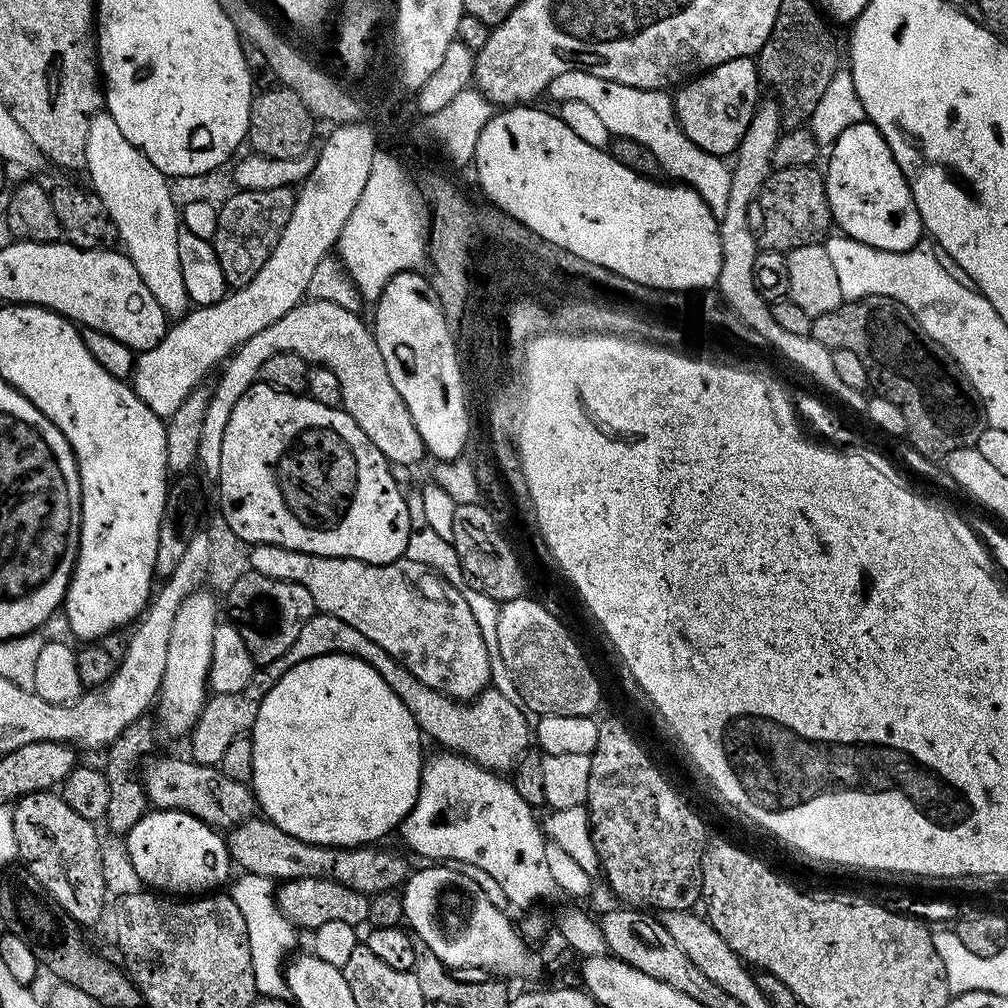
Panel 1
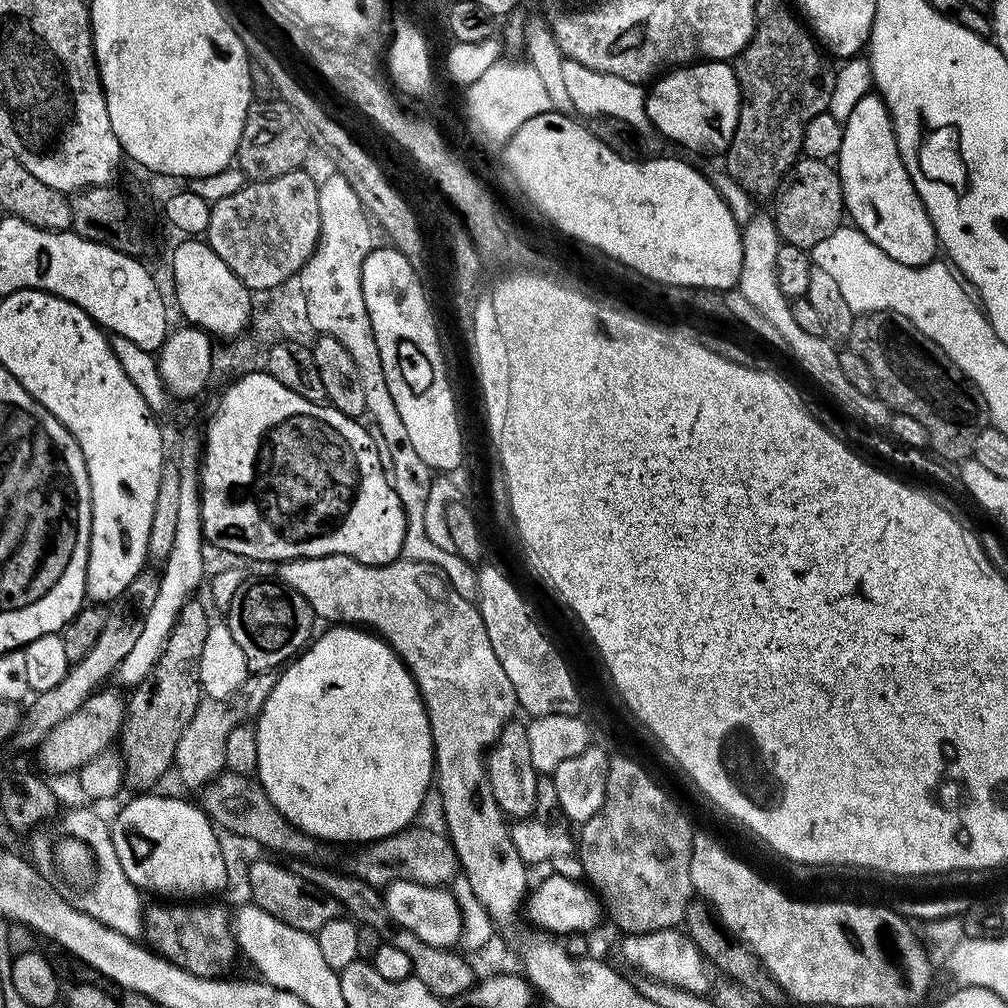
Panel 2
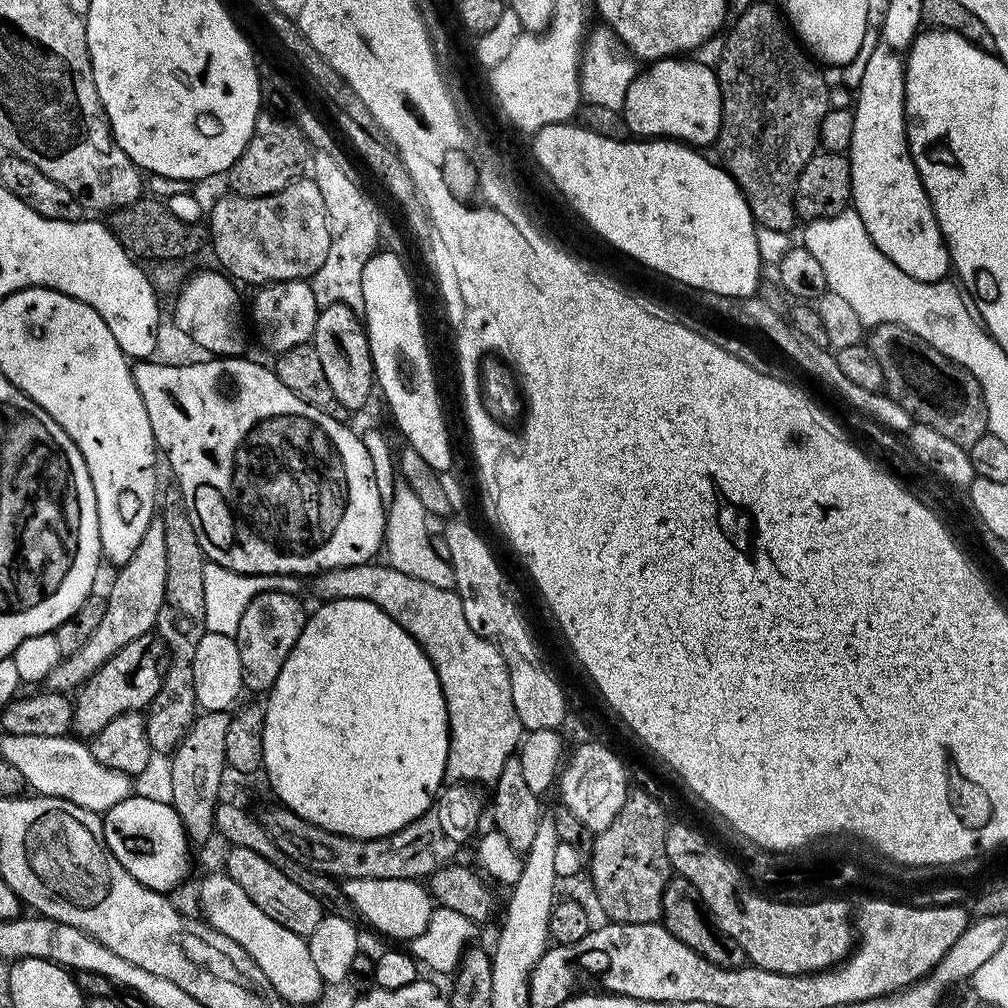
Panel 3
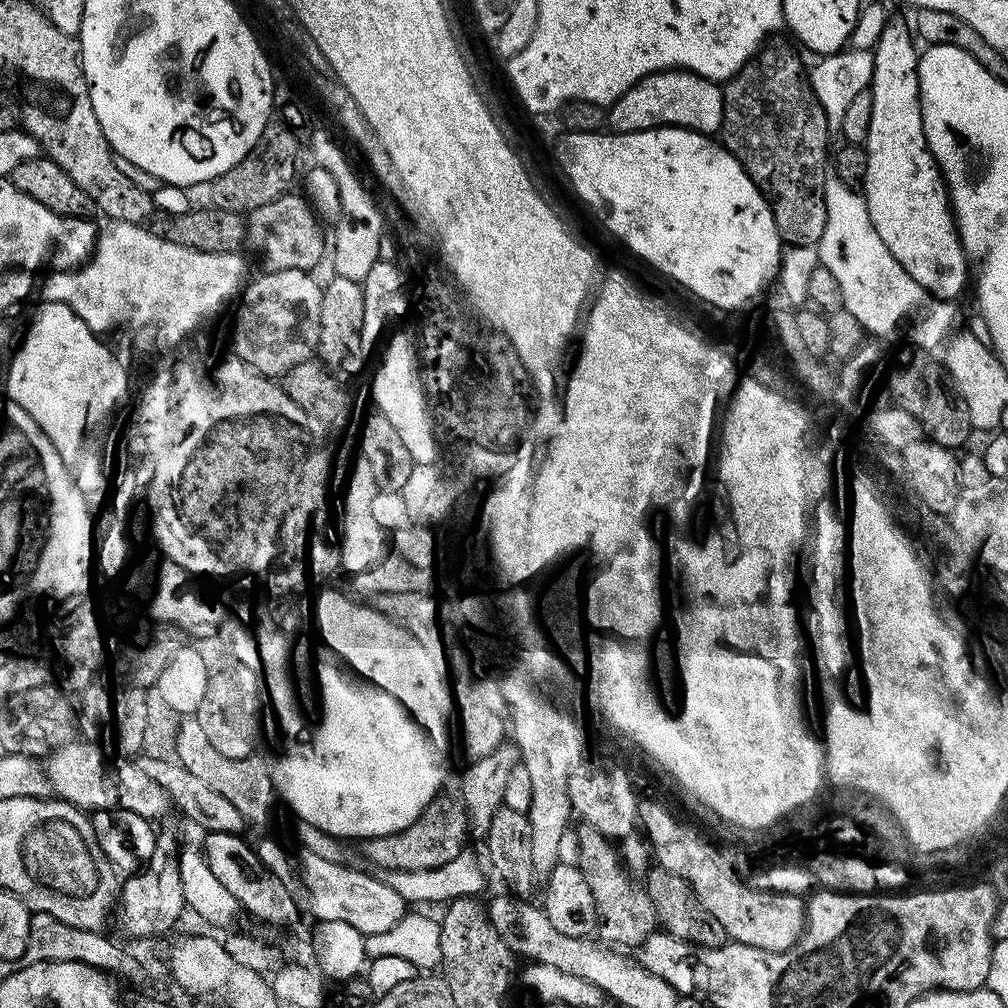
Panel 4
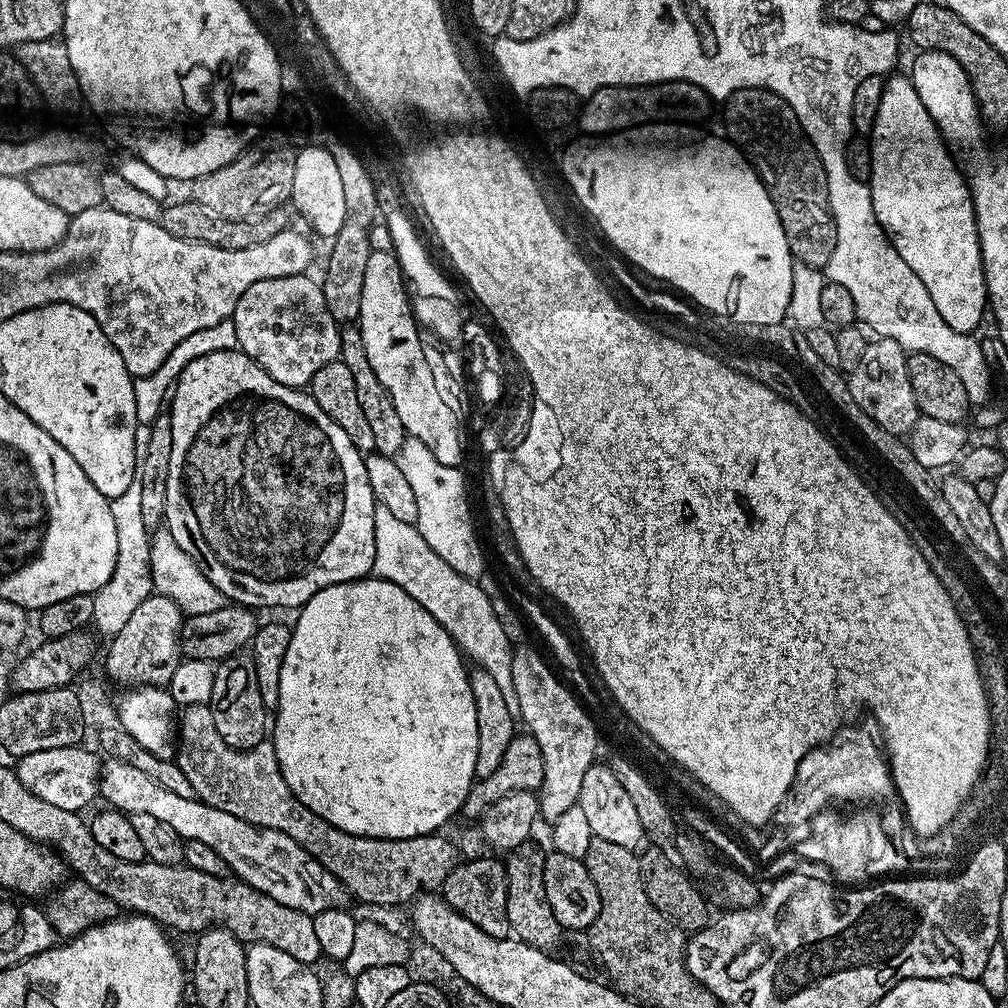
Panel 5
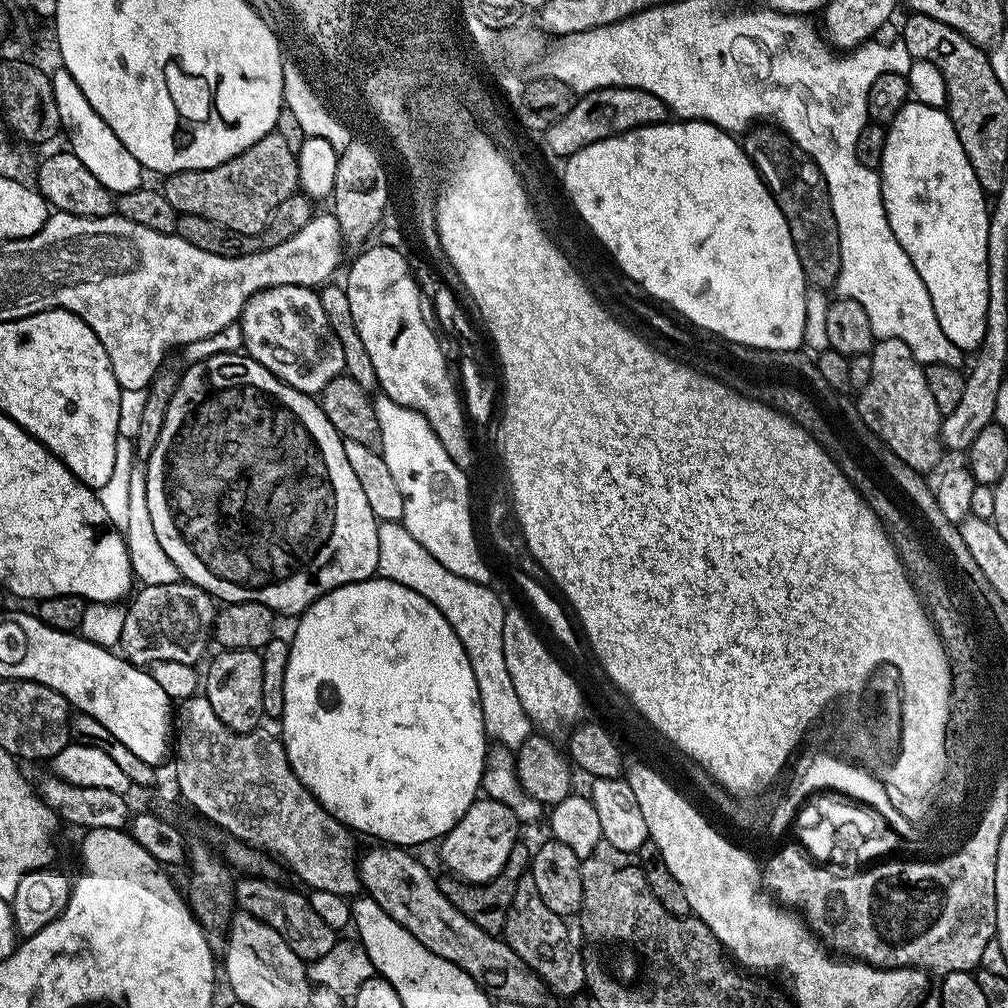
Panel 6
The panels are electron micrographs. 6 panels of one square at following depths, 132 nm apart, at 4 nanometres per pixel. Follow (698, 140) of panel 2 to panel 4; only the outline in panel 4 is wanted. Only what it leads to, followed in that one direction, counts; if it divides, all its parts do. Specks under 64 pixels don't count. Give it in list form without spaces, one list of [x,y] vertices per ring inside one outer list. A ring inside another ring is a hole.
[[[667,68],[665,72],[644,76],[634,86],[630,86],[630,90],[623,92],[607,109],[606,124],[613,132],[641,132],[651,128],[689,128],[692,132],[716,134],[720,131],[723,109],[724,93],[717,81],[686,72],[683,68]]]

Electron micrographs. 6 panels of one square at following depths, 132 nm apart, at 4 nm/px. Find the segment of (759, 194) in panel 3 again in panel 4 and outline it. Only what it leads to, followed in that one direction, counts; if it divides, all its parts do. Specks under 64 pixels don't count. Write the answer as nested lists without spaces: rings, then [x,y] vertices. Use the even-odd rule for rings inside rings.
[[[761,47],[760,51],[723,85],[724,109],[718,140],[727,152],[738,158],[752,183],[756,184],[766,197],[776,228],[780,231],[781,241],[788,246],[816,246],[819,245],[826,224],[824,196],[796,196],[796,188],[804,188],[806,170],[826,168],[830,130],[812,128],[812,118],[806,106],[810,95],[806,94],[806,85],[810,80],[806,75],[806,68],[800,65],[799,58],[788,48],[768,47]]]

